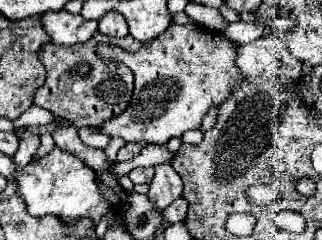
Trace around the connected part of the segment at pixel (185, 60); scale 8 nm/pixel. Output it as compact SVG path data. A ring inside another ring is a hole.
M171 24L159 38L143 42L135 54L123 52L117 46L99 46L97 54L103 60L109 60L109 58L121 60L135 76L135 94L133 94L127 110L121 116L117 116L101 126L101 132L105 132L111 138L121 136L125 142L167 144L171 138L181 138L183 132L199 128L201 120L209 112L209 108L213 108L213 106L219 108L225 102L225 98L229 98L235 84L241 84L241 80L245 80L245 76L235 66L235 58L237 58L235 42L227 40L221 32L207 30L197 24L185 24L185 26Z

